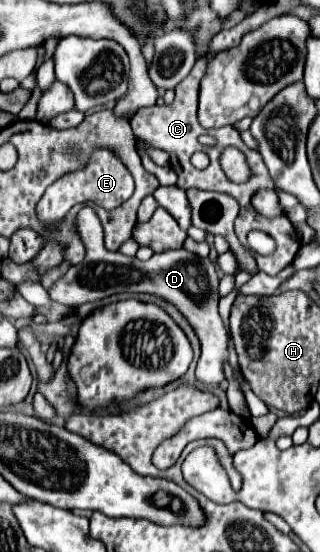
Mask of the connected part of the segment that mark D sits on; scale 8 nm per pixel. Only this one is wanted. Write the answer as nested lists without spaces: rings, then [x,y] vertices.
[[[84,207],[78,213],[78,233],[86,245],[86,259],[68,269],[68,273],[56,281],[56,285],[48,291],[56,303],[78,307],[88,301],[98,301],[116,293],[148,293],[156,295],[168,303],[172,303],[192,325],[196,331],[202,355],[196,367],[196,379],[200,383],[220,385],[224,381],[224,365],[228,363],[228,331],[218,311],[218,273],[216,263],[210,257],[198,257],[190,251],[176,249],[154,253],[148,261],[140,261],[136,257],[128,257],[122,253],[106,251],[102,245],[102,225],[92,207]]]

